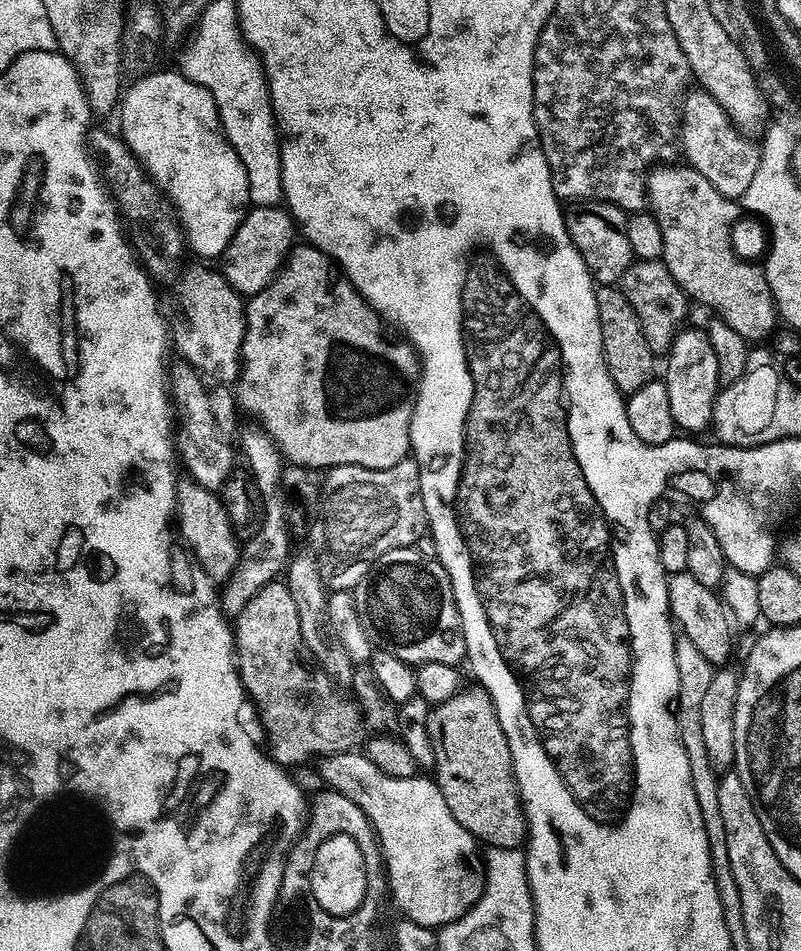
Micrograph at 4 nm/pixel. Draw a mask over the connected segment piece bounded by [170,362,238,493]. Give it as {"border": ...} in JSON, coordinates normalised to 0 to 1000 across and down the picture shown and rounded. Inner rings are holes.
{"border":[[[221,382],[221,387],[212,391],[212,415],[222,434],[222,453],[218,455],[223,485],[233,499],[247,511],[273,518],[287,504],[297,488],[297,475],[280,460],[281,451],[268,442],[262,431],[261,405],[256,396],[238,383]],[[296,484],[296,488],[295,488]],[[295,488],[295,489],[293,489]]]}

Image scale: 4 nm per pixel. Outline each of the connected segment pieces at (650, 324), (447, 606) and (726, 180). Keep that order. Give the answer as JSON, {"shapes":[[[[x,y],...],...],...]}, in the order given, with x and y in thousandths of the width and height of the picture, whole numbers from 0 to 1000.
{"shapes":[[[[828,272],[794,273],[782,284],[772,302],[782,309],[787,322],[792,322],[792,330],[797,330],[801,351],[806,351],[806,364],[811,364],[816,372],[834,371],[844,352],[855,344],[854,335],[859,332],[861,317],[859,310],[846,301],[846,297],[841,297]]],[[[519,574],[493,576],[468,589],[461,596],[464,598],[456,604],[454,611],[442,618],[444,644],[448,645],[452,658],[458,662],[466,678],[469,681],[486,681],[509,698],[523,700],[537,696],[552,696],[578,699],[584,685],[564,613],[548,589],[538,584],[528,585],[522,577]]],[[[860,96],[855,100],[849,116],[849,146],[846,149],[851,155],[851,164],[859,167],[855,169],[863,177],[871,179],[871,183],[881,187],[881,191],[886,191],[886,196],[891,196],[891,200],[896,200],[896,204],[923,211],[931,204],[931,199],[936,197],[936,190],[941,187],[941,179],[946,179],[948,150],[943,146],[939,148],[934,144],[938,142],[930,141],[915,129],[908,119],[899,114],[899,108],[885,97],[868,96]]]]}

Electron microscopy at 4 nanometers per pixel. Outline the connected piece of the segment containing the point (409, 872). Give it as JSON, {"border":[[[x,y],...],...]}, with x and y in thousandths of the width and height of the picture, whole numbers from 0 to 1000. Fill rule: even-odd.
{"border":[[[449,789],[408,795],[398,800],[397,810],[413,832],[432,835],[432,839],[437,839],[437,843],[442,843],[442,848],[447,848],[464,865],[469,882],[474,884],[484,937],[508,966],[548,978],[556,972],[577,965],[577,961],[593,953],[604,935],[600,914],[589,910],[597,884],[577,870],[567,856],[562,856],[562,848],[557,848],[557,839],[552,839],[543,819],[528,820],[524,814],[512,818],[487,818],[487,814],[477,814],[477,810],[472,810],[472,805],[467,805],[467,801],[462,801],[458,793]]]}

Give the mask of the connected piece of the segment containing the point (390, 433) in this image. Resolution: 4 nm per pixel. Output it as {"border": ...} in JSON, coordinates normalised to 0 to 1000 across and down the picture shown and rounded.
{"border":[[[380,254],[366,260],[360,266],[355,281],[326,305],[321,311],[308,317],[305,325],[305,360],[300,369],[302,388],[293,405],[293,420],[301,430],[321,437],[323,449],[335,454],[340,463],[350,470],[350,477],[360,488],[375,488],[380,492],[408,494],[428,488],[452,490],[462,494],[482,494],[497,490],[497,486],[511,483],[514,466],[512,465],[512,444],[519,426],[519,415],[524,412],[524,393],[527,380],[513,359],[498,348],[491,347],[474,329],[454,317],[454,310],[434,295],[418,275],[402,263],[391,261]]]}

